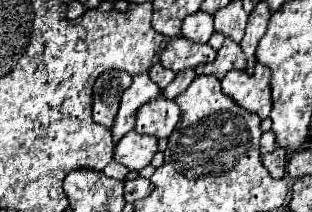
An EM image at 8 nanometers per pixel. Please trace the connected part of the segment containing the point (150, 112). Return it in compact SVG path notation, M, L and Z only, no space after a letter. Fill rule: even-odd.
M158 96L138 108L136 132L156 138L168 138L180 120L180 108L174 100Z

